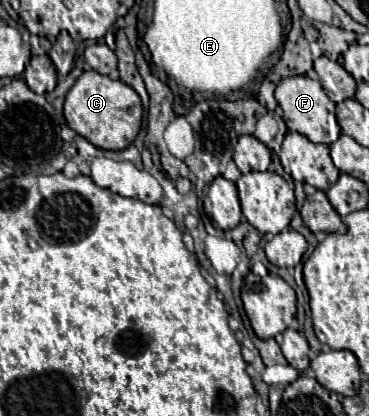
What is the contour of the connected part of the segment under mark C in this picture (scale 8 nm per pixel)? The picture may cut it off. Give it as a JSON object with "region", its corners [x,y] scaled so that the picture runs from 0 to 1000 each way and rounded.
{"region":[[[238,168],[179,226],[173,284],[184,303],[217,327],[228,327],[244,346],[276,361],[336,361],[363,341],[379,317],[385,250],[369,216],[347,202],[325,192],[309,197],[293,183],[266,178],[260,168]]]}

